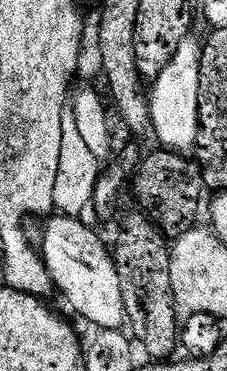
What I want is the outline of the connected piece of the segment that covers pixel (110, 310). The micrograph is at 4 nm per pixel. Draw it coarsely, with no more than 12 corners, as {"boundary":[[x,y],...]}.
{"boundary":[[50,215],[39,253],[68,306],[120,329],[112,253],[74,215]]}

